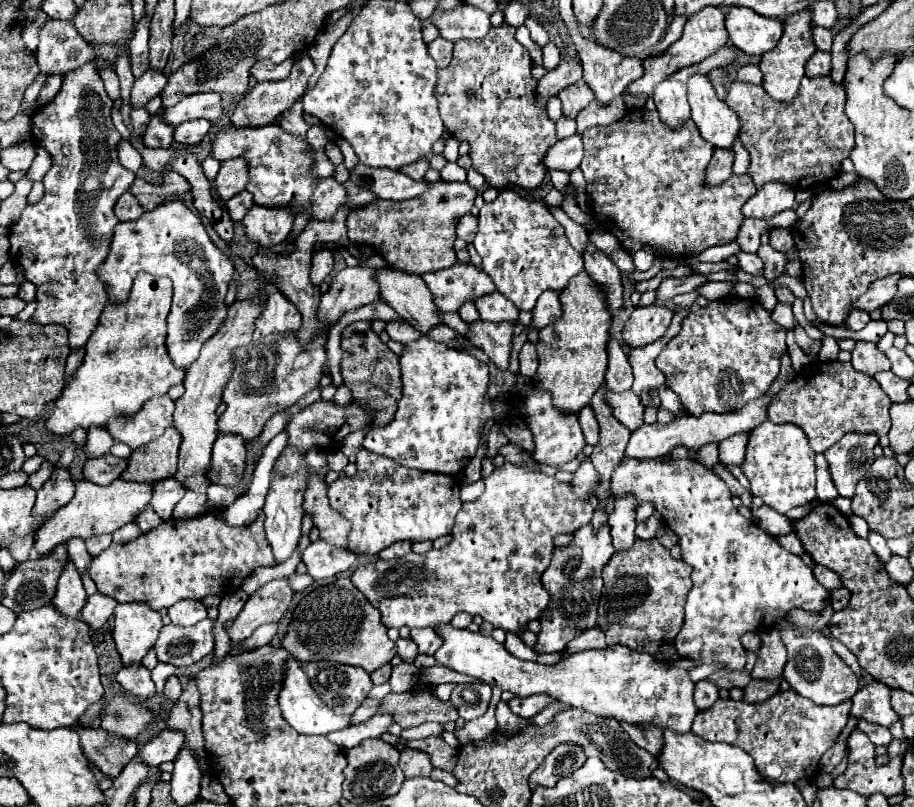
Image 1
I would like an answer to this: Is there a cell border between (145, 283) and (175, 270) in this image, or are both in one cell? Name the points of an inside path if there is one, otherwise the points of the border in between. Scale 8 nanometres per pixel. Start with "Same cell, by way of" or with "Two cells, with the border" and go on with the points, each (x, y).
Two cells, with the border (109, 301), (126, 300), (136, 276), (142, 272), (159, 277), (167, 276), (172, 280), (173, 302), (167, 317), (166, 340), (168, 354), (172, 358)

